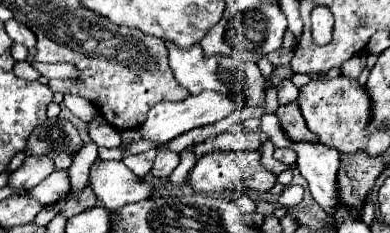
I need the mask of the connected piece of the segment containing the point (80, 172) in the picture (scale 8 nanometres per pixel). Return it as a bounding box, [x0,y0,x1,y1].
[69,143,97,193]

